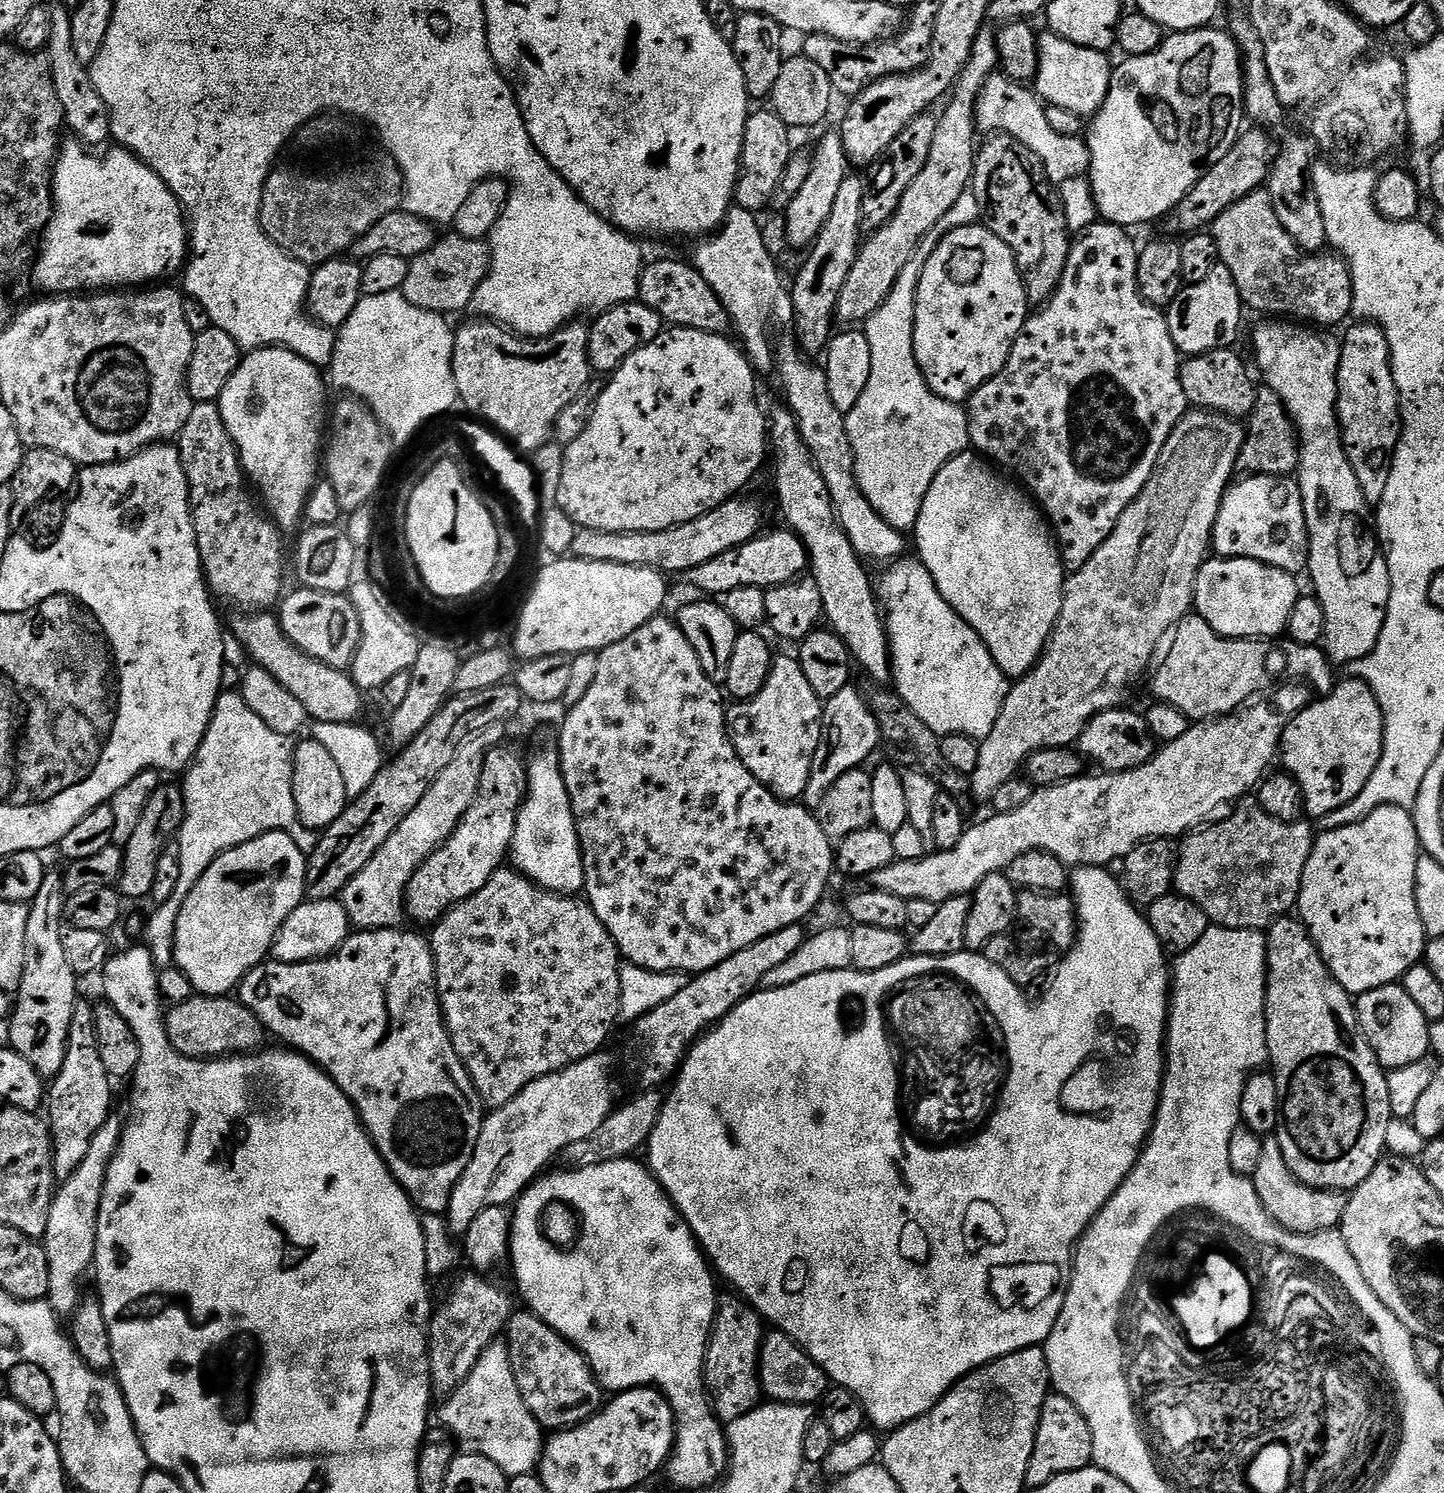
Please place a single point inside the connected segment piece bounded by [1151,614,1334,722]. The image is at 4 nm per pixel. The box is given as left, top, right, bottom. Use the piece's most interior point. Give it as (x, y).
(1205, 675)

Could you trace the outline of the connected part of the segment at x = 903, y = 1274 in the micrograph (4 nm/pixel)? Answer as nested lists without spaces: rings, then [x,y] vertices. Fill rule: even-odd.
[[[1077,867],[1070,876],[1070,895],[1076,901],[1078,921],[1076,945],[1067,949],[1065,956],[1068,957],[1061,962],[1060,969],[1057,970],[1056,977],[1053,978],[1052,985],[1048,988],[1048,993],[1041,1000],[1034,1001],[1033,1004],[1024,997],[1025,989],[1021,985],[1015,984],[1006,974],[1002,974],[1002,970],[998,970],[998,966],[994,966],[994,962],[990,962],[982,954],[965,950],[953,956],[940,956],[940,1074],[926,1074],[924,1066],[908,1060],[908,1044],[926,1044],[926,1042],[906,1036],[896,1026],[894,1016],[906,1016],[906,1012],[890,1014],[890,972],[886,971],[886,1018],[874,1020],[854,1032],[846,1032],[846,1026],[840,1028],[840,992],[838,992],[838,1032],[834,1028],[830,1040],[828,1040],[828,972],[810,974],[810,978],[802,978],[802,982],[794,982],[794,986],[766,988],[753,992],[725,1020],[720,1021],[715,1028],[705,1032],[697,1040],[694,1047],[688,1051],[684,1063],[680,1065],[679,1073],[671,1085],[672,1093],[667,1093],[658,1122],[648,1139],[647,1167],[664,1187],[664,1192],[672,1201],[672,1205],[683,1214],[697,1244],[710,1261],[711,1267],[721,1277],[724,1275],[737,1288],[733,1289],[747,1300],[773,1329],[784,1332],[794,1342],[798,1342],[798,1346],[802,1346],[802,1350],[806,1350],[806,1354],[810,1354],[810,1358],[814,1358],[814,1362],[822,1366],[822,1370],[833,1385],[853,1392],[858,1402],[862,1402],[868,1415],[868,1424],[873,1429],[900,1428],[914,1418],[926,1415],[948,1393],[948,1389],[956,1385],[957,1380],[970,1375],[977,1368],[986,1366],[1006,1354],[1014,1354],[1023,1348],[1043,1345],[1054,1330],[1054,1322],[1058,1322],[1058,1314],[1062,1314],[1062,1306],[1068,1293],[1068,1283],[1072,1281],[1074,1249],[1080,1243],[1080,1237],[1092,1224],[1092,1219],[1102,1210],[1102,1206],[1110,1202],[1110,1198],[1134,1170],[1140,1153],[1144,1150],[1144,1145],[1148,1143],[1148,1135],[1152,1132],[1152,1124],[1156,1120],[1156,1111],[1160,1105],[1160,1091],[1164,1085],[1166,1033],[1170,1007],[1170,960],[1164,957],[1166,949],[1161,944],[1158,934],[1154,934],[1154,930],[1148,925],[1147,915],[1128,899],[1128,893],[1124,891],[1121,881],[1113,876],[1107,867]],[[1004,1047],[1008,1047],[1008,1076],[1000,1072],[998,1065],[992,1064],[992,1048]],[[970,1090],[976,1090],[976,1108],[980,1108],[980,1112],[976,1112],[976,1128],[972,1128]]]

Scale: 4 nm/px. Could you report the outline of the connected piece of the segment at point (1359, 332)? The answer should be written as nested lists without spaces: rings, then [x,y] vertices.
[[[1356,322],[1340,340],[1336,414],[1344,438],[1346,458],[1350,458],[1350,466],[1354,466],[1362,494],[1369,505],[1375,506],[1380,503],[1382,494],[1386,494],[1402,431],[1400,392],[1394,382],[1387,336],[1379,324]]]

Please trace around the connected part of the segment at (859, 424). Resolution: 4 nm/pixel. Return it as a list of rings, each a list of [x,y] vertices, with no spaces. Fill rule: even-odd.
[[[972,191],[962,194],[954,207],[942,217],[942,222],[922,238],[918,244],[918,250],[914,252],[914,258],[906,262],[906,270],[898,276],[898,282],[894,282],[894,290],[874,310],[874,314],[863,325],[862,331],[865,338],[870,342],[870,382],[866,382],[866,390],[862,390],[862,398],[858,398],[858,406],[846,413],[846,434],[850,434],[850,442],[854,450],[854,462],[856,463],[856,477],[862,494],[866,494],[866,502],[874,506],[876,513],[899,532],[907,533],[915,529],[922,502],[926,498],[926,490],[930,490],[930,482],[959,452],[969,447],[968,439],[968,413],[961,405],[952,404],[949,400],[938,398],[930,390],[926,378],[916,361],[914,354],[914,310],[916,309],[916,291],[918,282],[922,278],[924,263],[928,256],[934,254],[938,242],[946,233],[958,230],[962,226],[970,226],[981,219],[980,203]]]

